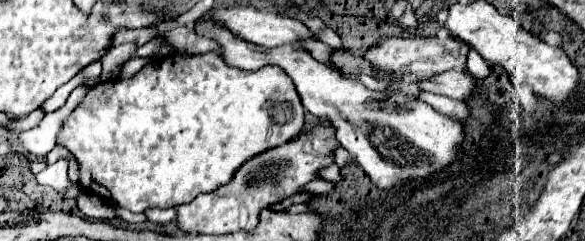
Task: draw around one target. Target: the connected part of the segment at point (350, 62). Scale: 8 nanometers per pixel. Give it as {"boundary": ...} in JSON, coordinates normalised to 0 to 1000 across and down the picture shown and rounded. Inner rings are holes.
{"boundary":[[[588,199],[571,207],[571,224],[568,224],[568,257],[571,257],[585,299],[619,299],[619,307],[639,315],[639,290],[629,274],[629,257],[626,257],[622,241],[598,232]]]}

